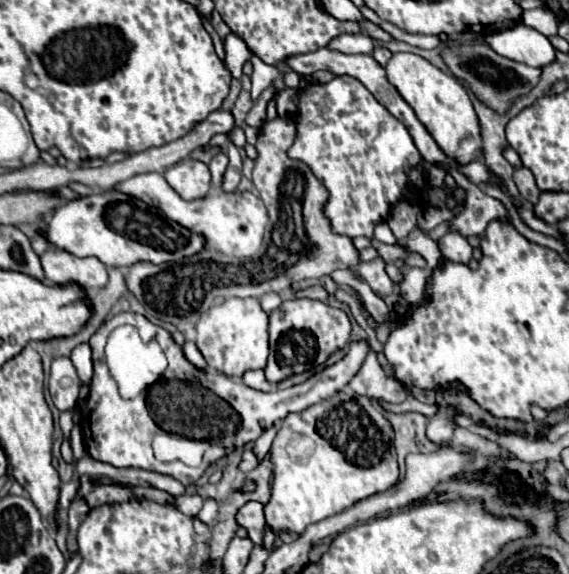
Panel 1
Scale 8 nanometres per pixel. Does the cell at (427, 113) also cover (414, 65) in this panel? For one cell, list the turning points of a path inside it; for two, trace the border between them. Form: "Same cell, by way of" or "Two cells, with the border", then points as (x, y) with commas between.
Same cell, by way of (414, 86)

